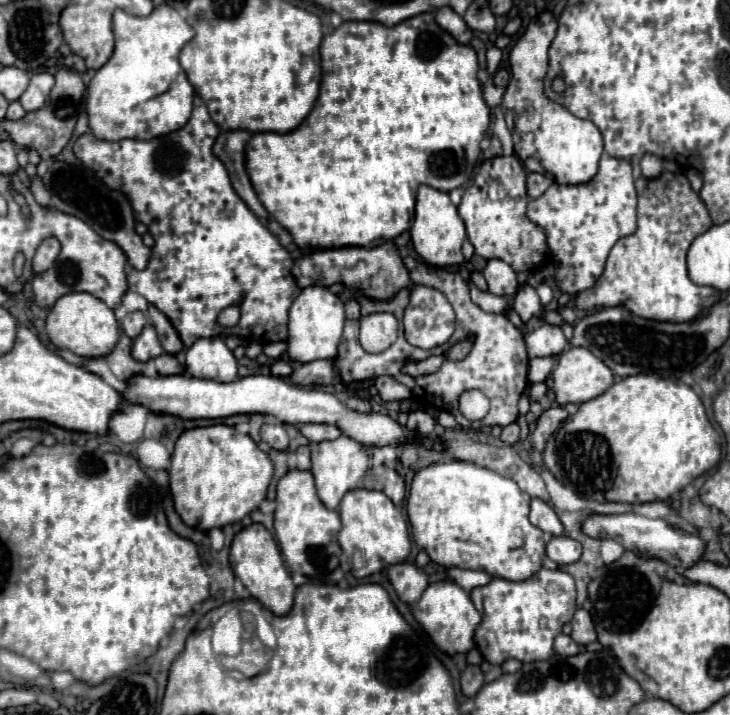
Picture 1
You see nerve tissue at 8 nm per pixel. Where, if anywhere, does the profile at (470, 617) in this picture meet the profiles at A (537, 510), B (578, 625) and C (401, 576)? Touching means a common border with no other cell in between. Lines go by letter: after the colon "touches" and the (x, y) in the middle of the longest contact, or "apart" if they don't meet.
A: apart
B: apart
C: touches (420, 595)

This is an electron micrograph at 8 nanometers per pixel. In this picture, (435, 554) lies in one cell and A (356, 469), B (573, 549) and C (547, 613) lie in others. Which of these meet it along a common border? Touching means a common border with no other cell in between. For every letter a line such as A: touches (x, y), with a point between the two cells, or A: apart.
A: apart
B: touches (545, 548)
C: touches (520, 579)

